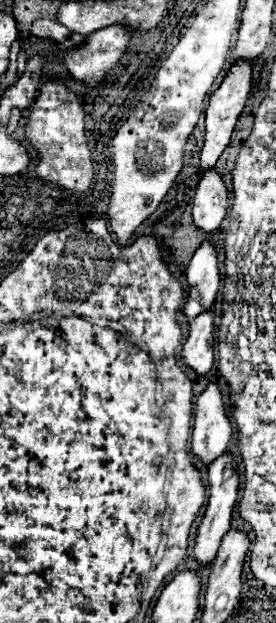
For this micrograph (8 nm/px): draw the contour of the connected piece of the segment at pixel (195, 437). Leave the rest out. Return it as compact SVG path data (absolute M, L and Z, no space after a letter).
M216 381L208 383L206 391L196 401L194 431L192 431L192 453L210 465L212 459L226 451L232 439L232 423L226 415L222 389Z

